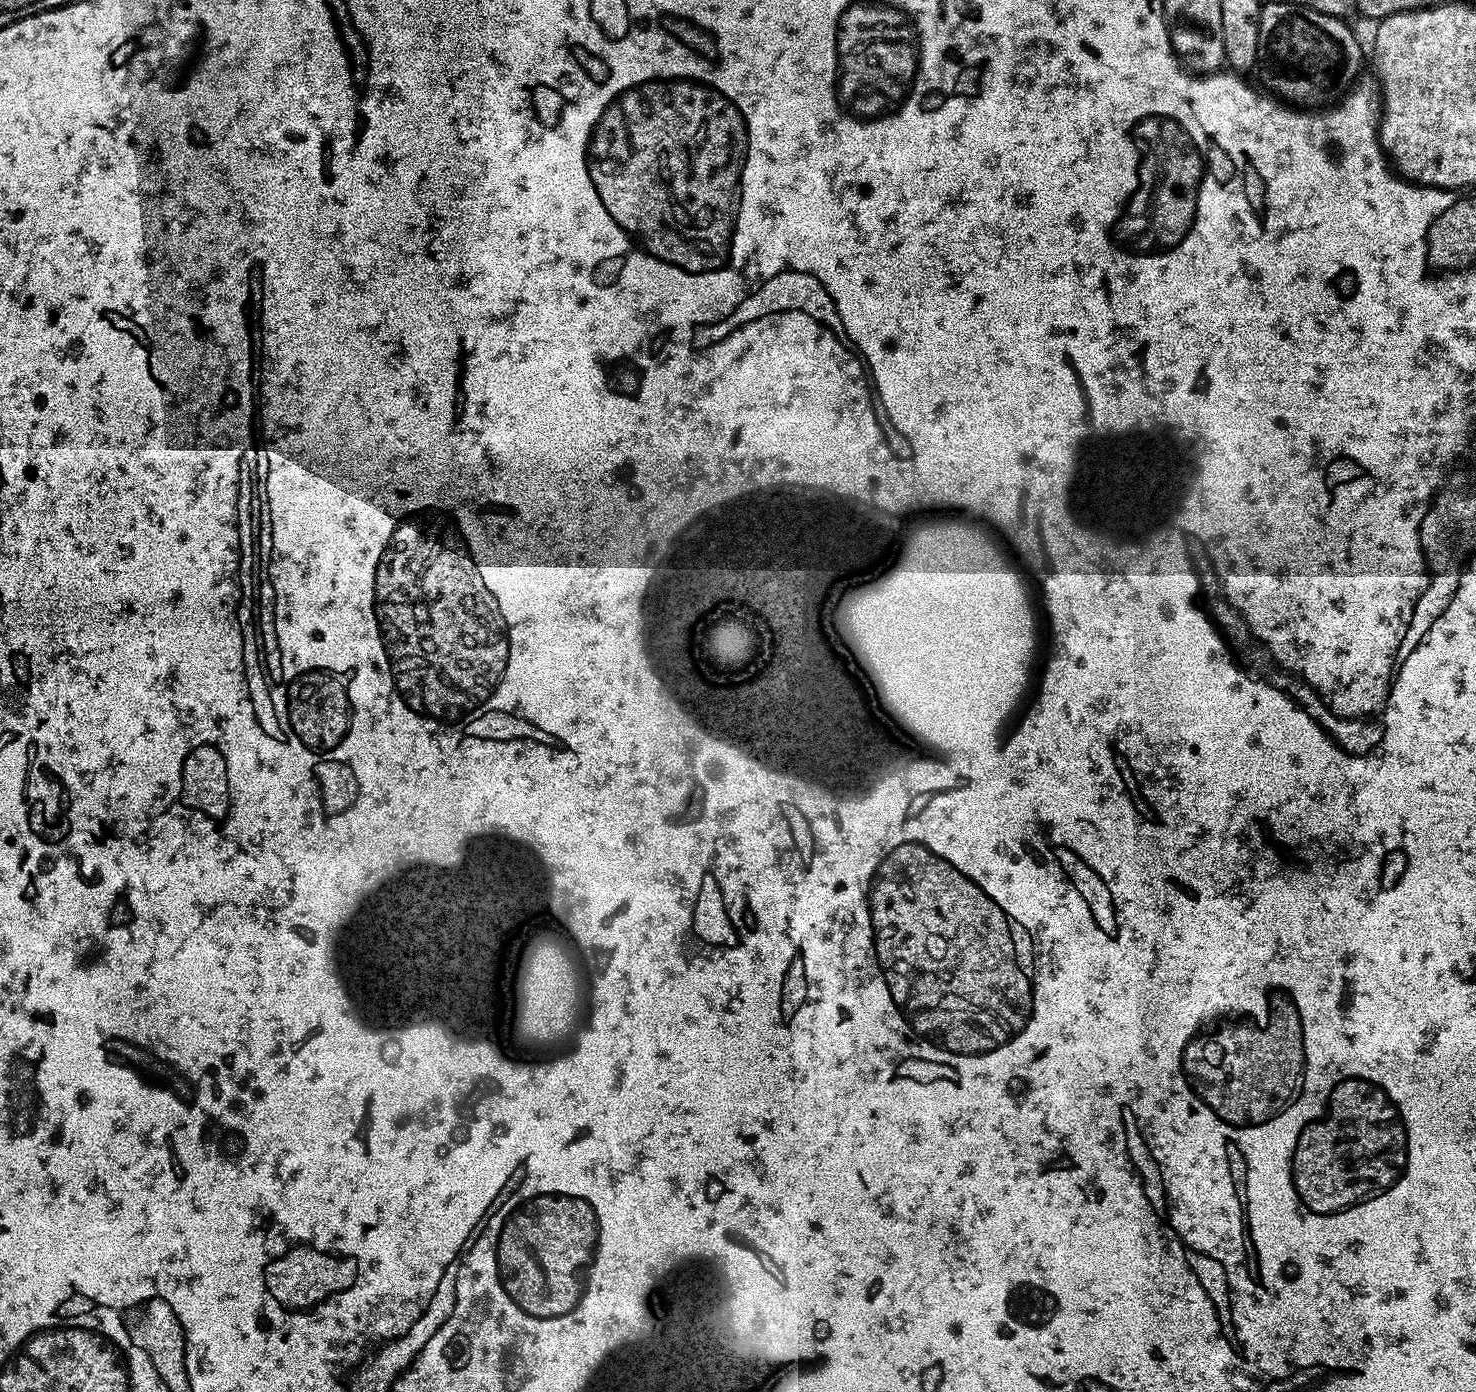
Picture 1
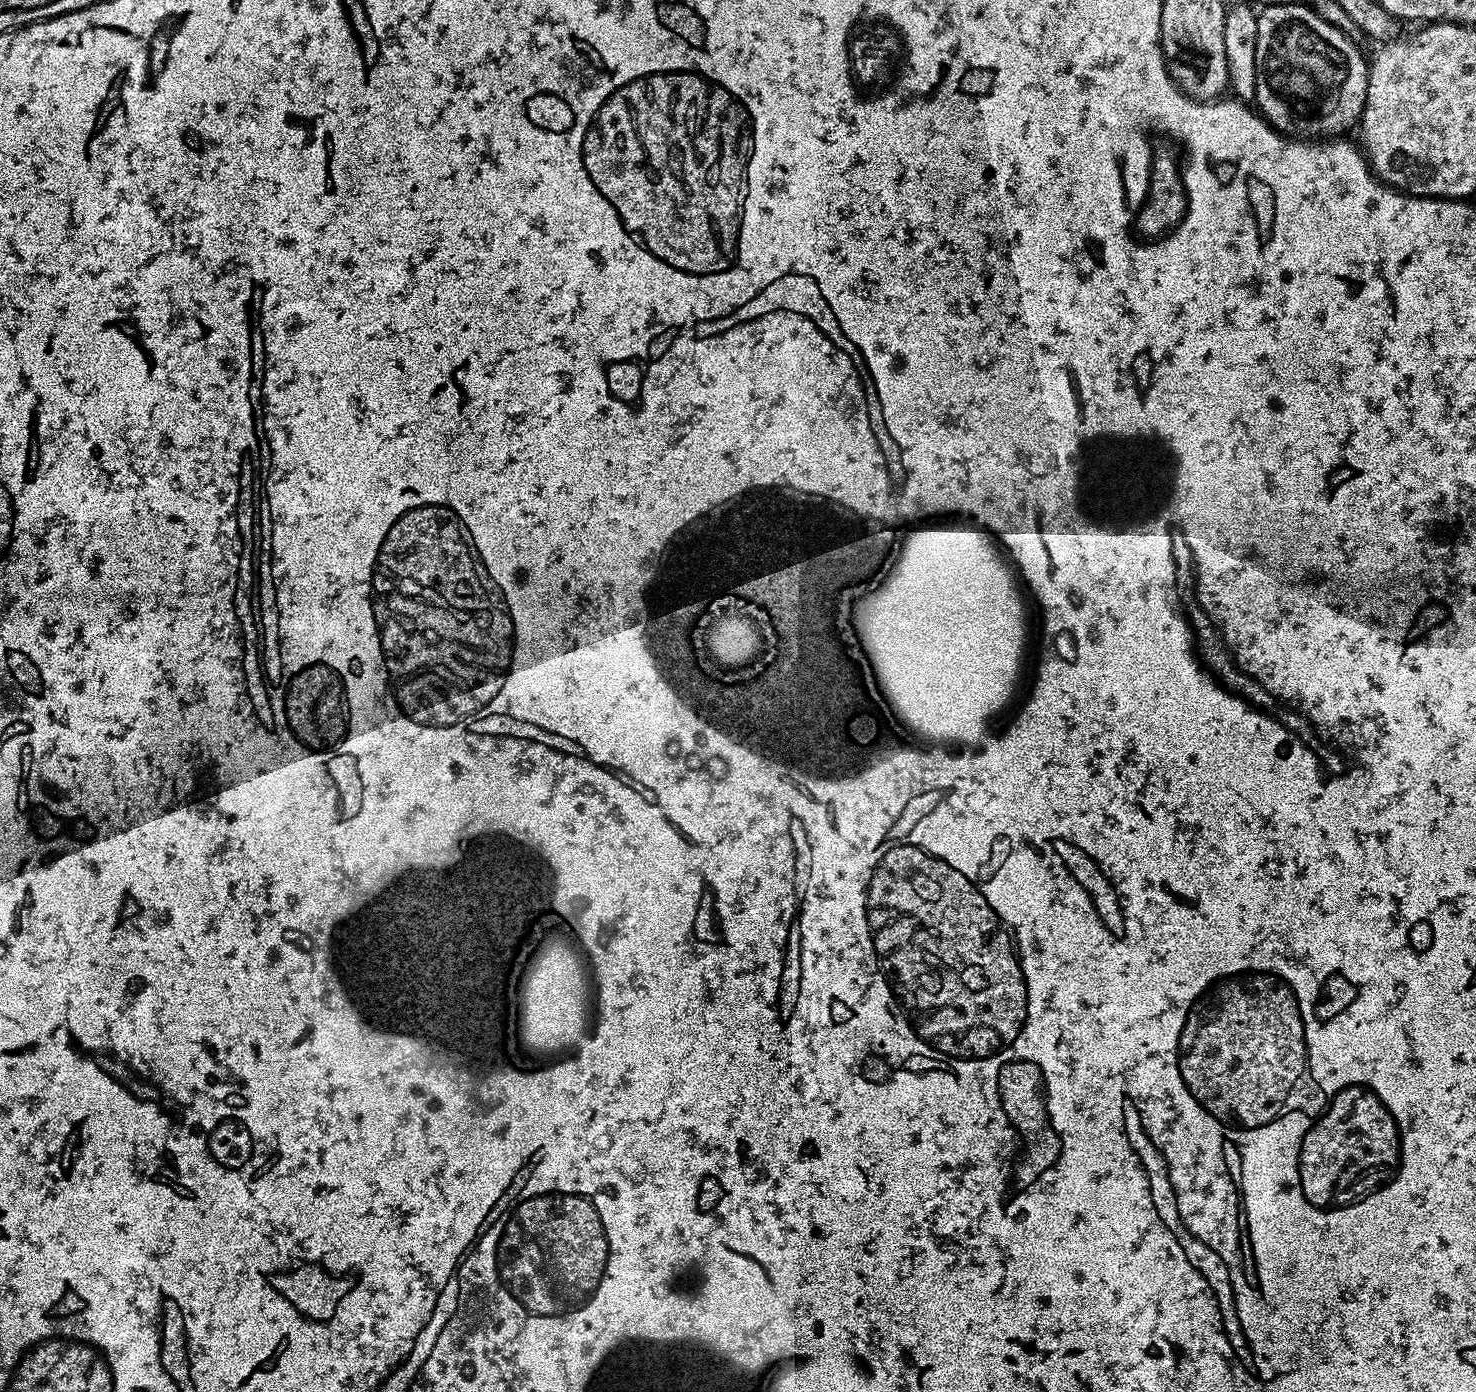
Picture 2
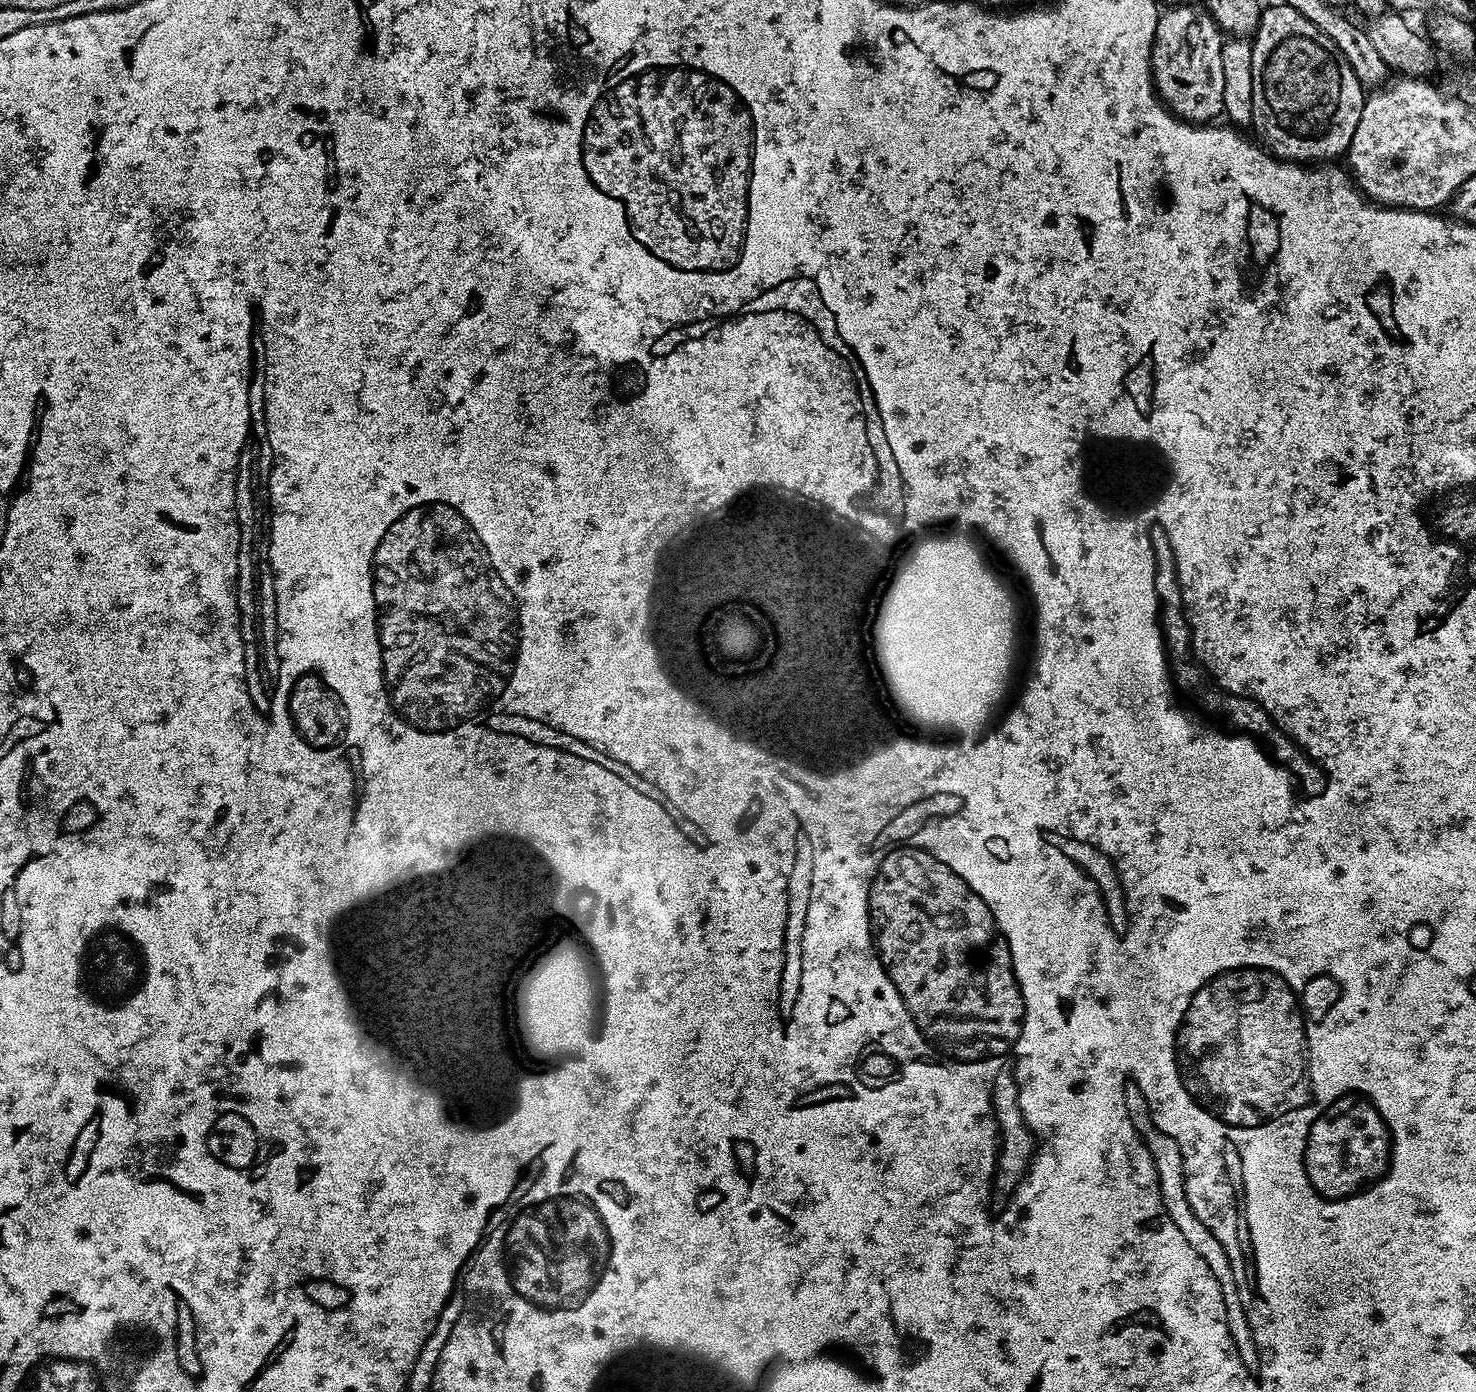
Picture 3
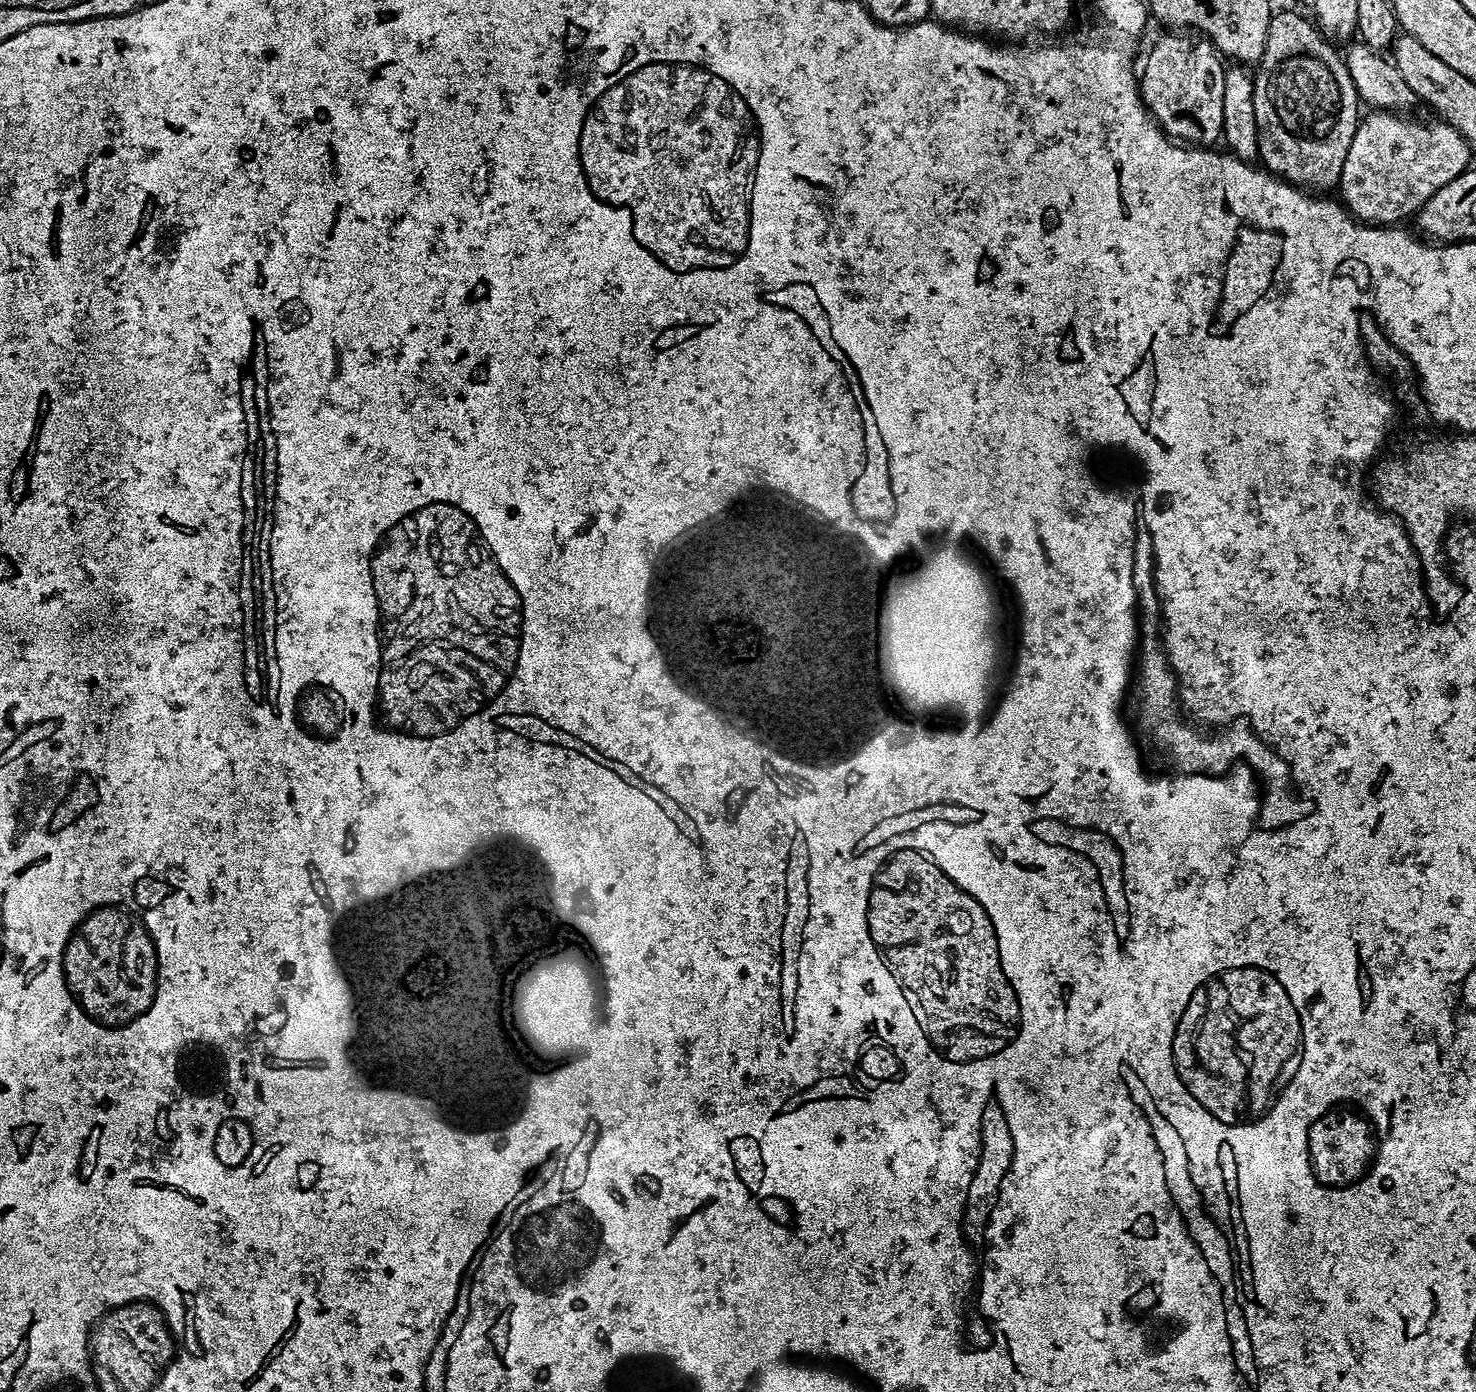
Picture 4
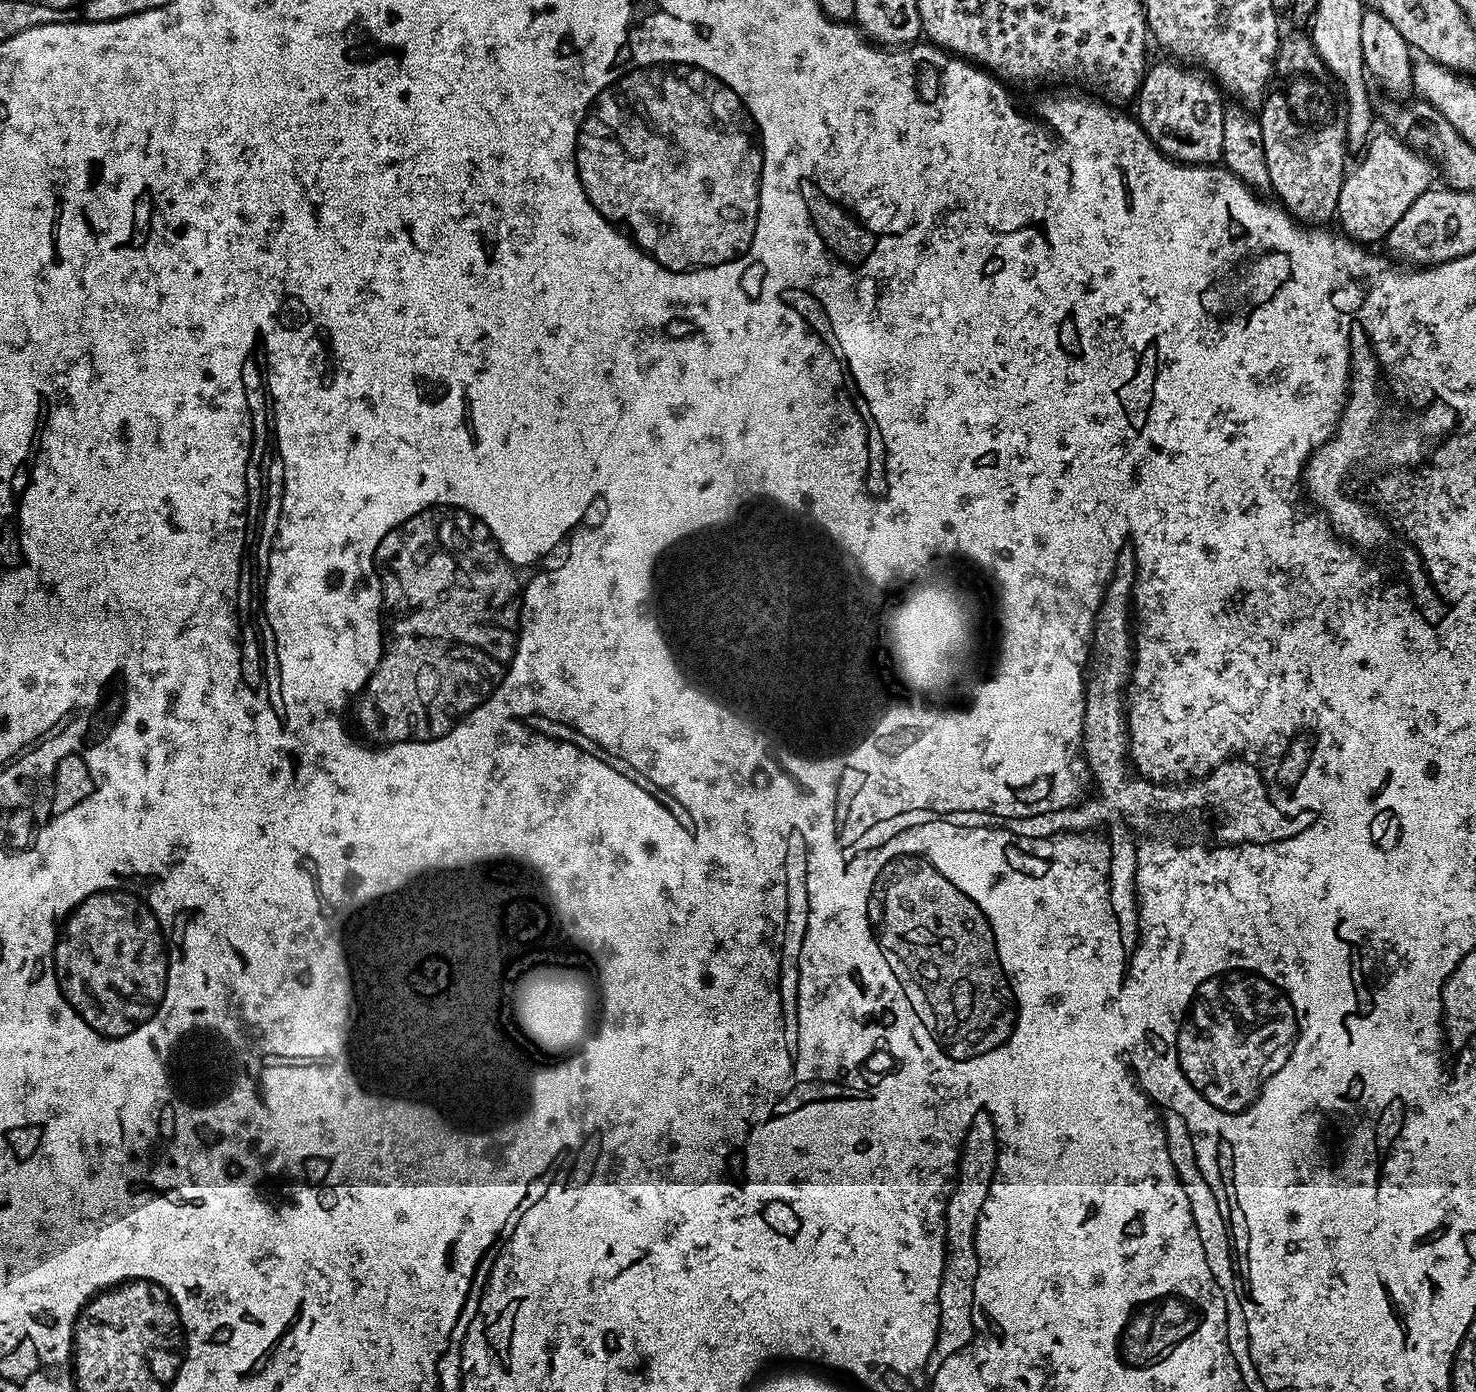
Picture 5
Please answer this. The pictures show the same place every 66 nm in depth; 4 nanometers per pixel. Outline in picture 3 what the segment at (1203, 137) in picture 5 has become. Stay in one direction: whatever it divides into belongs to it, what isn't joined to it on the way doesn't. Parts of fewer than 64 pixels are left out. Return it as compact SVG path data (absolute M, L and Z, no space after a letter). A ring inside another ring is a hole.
M1180 4L1177 8L1168 8L1156 18L1154 42L1152 43L1152 82L1156 85L1156 94L1164 102L1165 108L1181 120L1197 126L1207 125L1217 115L1223 113L1222 102L1222 46L1225 37L1214 18L1203 8L1192 4Z

